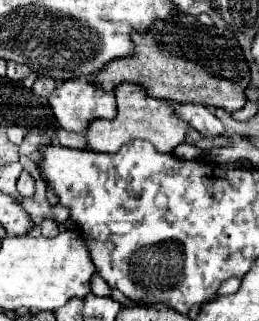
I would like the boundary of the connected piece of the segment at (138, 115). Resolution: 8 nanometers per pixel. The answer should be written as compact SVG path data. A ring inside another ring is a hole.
M122 83L116 87L116 103L118 103L118 113L112 121L106 119L94 119L86 131L86 145L90 151L98 153L116 153L124 143L134 141L134 139L146 139L150 141L160 153L172 153L184 139L186 139L186 129L188 123L178 119L172 111L172 105L164 99L154 99L144 93L140 85L134 83Z

